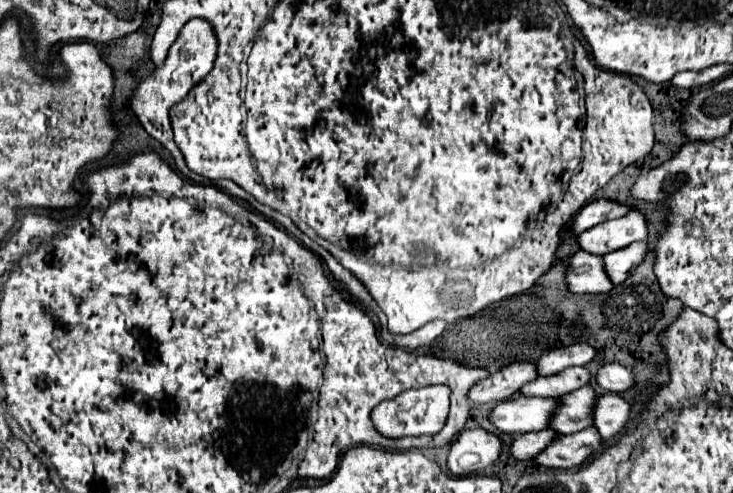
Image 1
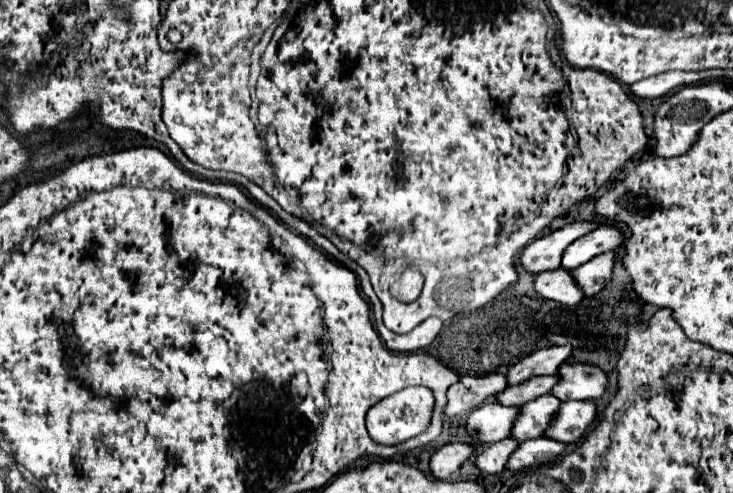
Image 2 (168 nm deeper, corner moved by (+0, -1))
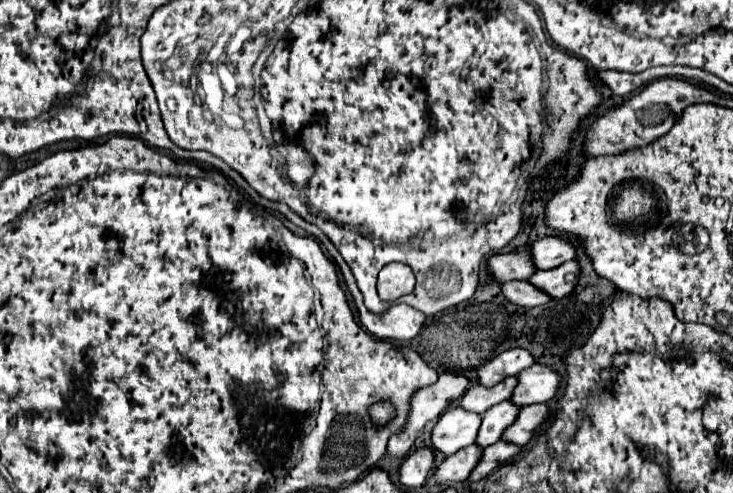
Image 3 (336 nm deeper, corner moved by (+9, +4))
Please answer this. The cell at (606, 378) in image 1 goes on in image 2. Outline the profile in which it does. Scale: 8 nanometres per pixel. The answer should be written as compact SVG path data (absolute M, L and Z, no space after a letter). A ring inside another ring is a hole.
M563 364L559 368L561 382L551 390L559 400L595 400L601 398L609 386L607 374L593 364Z

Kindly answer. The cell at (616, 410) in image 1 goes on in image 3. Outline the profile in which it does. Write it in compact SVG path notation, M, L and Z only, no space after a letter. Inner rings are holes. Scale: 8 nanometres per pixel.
M530 405L522 407L518 413L518 419L502 433L502 441L514 443L514 445L526 445L536 431L542 429L542 425L548 421L548 409L546 405Z

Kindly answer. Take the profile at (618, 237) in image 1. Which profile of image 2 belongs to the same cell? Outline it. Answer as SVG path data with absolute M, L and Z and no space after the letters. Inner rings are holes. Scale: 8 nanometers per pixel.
M615 222L609 224L601 224L597 230L577 238L573 244L567 246L567 250L563 252L563 268L579 268L579 264L589 262L591 258L609 252L609 250L617 250L623 246L623 232L619 230L619 226Z

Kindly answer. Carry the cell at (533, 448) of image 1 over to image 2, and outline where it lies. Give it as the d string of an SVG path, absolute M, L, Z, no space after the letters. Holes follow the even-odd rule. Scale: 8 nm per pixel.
M511 438L495 442L495 444L487 446L481 454L477 454L475 464L485 474L499 474L505 470L507 460L509 460L511 452L515 452L517 446L519 446L519 440L511 440Z

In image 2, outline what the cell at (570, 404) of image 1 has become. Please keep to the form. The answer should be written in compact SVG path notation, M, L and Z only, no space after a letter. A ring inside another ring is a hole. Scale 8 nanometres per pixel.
M551 394L539 396L537 400L523 404L521 416L515 422L511 436L517 438L519 442L531 440L531 438L541 438L543 432L547 430L547 424L553 424L559 404L561 404L561 400Z

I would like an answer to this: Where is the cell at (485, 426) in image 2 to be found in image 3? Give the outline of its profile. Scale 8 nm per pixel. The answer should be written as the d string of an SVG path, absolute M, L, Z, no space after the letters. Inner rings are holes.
M450 407L432 429L432 449L452 455L474 443L482 417L462 407Z

